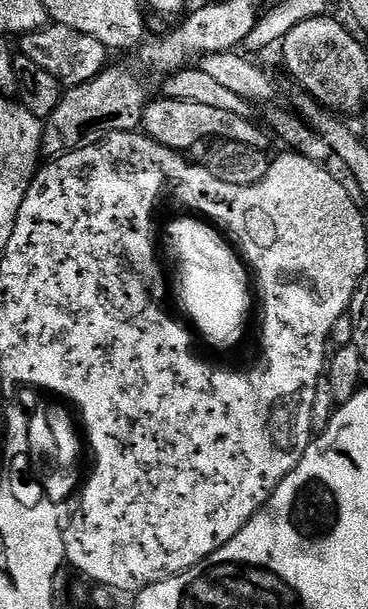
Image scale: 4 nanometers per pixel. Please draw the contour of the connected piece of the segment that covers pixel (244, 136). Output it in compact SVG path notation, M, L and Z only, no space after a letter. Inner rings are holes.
M152 99L143 111L141 128L148 138L157 141L161 146L180 150L179 148L191 148L210 136L220 136L219 140L223 142L231 141L262 150L269 149L272 137L254 119L237 118L237 114L228 114L226 110L216 110L210 106L196 106L193 102L158 99Z

